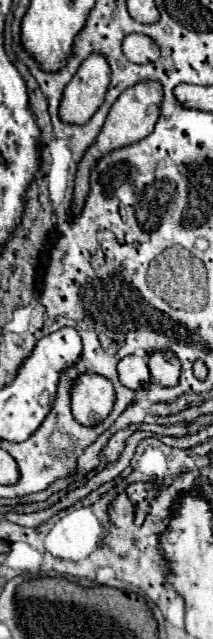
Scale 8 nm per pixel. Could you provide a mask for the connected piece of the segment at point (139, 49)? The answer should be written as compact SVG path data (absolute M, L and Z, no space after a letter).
M129 34L123 40L123 54L135 64L149 64L159 58L159 46L145 34Z

